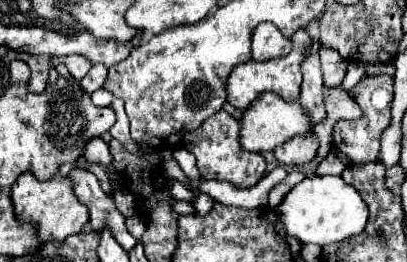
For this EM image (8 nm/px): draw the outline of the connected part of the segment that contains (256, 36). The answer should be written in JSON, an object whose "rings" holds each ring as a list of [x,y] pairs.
{"rings":[[[259,24],[253,32],[253,60],[281,58],[291,52],[291,40],[285,38],[273,24]]]}

